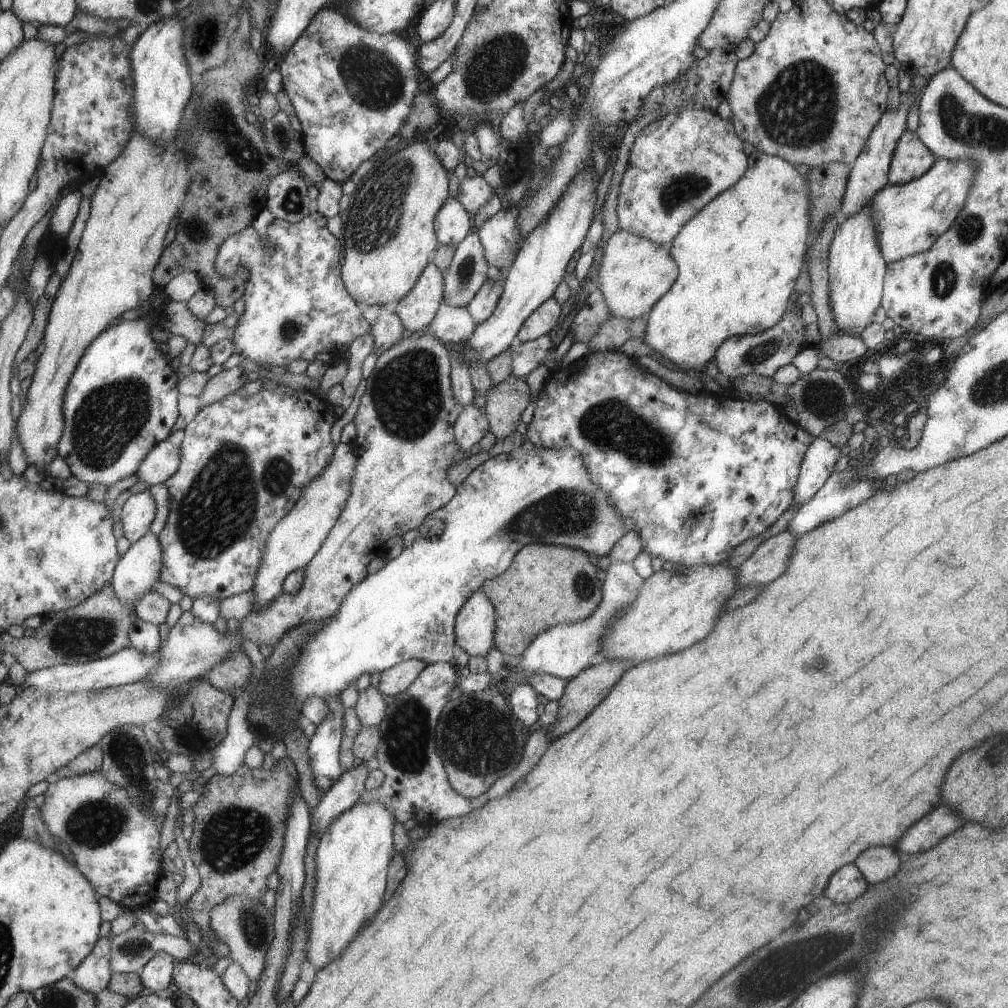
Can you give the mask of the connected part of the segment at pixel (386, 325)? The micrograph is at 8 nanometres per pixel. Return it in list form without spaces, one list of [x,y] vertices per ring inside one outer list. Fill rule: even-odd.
[[[379,306],[377,320],[371,326],[373,354],[379,356],[395,342],[399,342],[403,335],[407,335],[395,313],[387,311]]]

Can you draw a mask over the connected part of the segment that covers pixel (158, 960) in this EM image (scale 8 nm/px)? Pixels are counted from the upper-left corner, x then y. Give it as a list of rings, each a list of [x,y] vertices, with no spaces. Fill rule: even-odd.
[[[155,952],[137,971],[139,982],[145,989],[144,993],[157,994],[163,992],[172,978],[174,959],[165,952]]]

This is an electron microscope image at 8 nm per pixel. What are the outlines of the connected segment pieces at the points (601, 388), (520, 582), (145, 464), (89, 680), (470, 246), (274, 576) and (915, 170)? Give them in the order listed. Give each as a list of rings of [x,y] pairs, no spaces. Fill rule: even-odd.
[[[591,351],[566,368],[561,368],[558,372],[550,372],[535,401],[535,409],[531,422],[527,424],[525,435],[534,447],[577,450],[586,462],[587,471],[590,472],[595,486],[601,487],[603,494],[611,498],[611,502],[615,504],[615,510],[623,518],[633,518],[634,531],[642,544],[642,550],[650,557],[655,556],[662,562],[668,560],[685,567],[718,564],[719,560],[731,554],[733,550],[731,546],[737,546],[739,542],[751,536],[761,535],[773,520],[777,520],[777,516],[783,510],[787,510],[789,502],[794,500],[799,462],[802,462],[806,450],[814,440],[802,427],[791,424],[785,418],[785,413],[781,414],[781,408],[773,408],[762,398],[752,397],[748,400],[740,400],[707,392],[705,389],[697,394],[690,394],[673,388],[661,378],[641,369],[635,358],[624,356],[619,351]]]
[[[530,543],[519,549],[517,556],[510,564],[511,568],[497,578],[490,578],[480,586],[483,594],[490,598],[494,605],[493,647],[498,649],[506,659],[513,660],[531,644],[531,641],[542,633],[561,623],[571,624],[590,617],[598,608],[601,600],[601,582],[595,578],[593,564],[587,560],[587,553],[571,548],[559,548],[557,552],[544,543]]]
[[[167,438],[155,444],[134,472],[137,481],[149,484],[149,487],[164,483],[179,466],[179,447]]]
[[[129,646],[118,653],[112,654],[110,657],[74,665],[57,665],[37,670],[37,672],[27,672],[25,680],[18,688],[21,690],[23,687],[33,686],[43,690],[43,692],[47,692],[47,694],[53,694],[53,692],[55,694],[57,692],[71,694],[79,692],[79,690],[103,690],[140,681],[141,678],[145,678],[153,670],[153,666],[157,666],[157,662],[159,662],[159,650],[155,650],[151,654],[143,654],[143,652],[139,654],[137,650],[133,650]]]
[[[472,229],[461,242],[456,244],[452,261],[443,272],[444,304],[453,308],[467,306],[486,280],[488,272],[489,266],[479,236]]]
[[[351,443],[335,445],[335,452],[330,464],[303,489],[302,496],[289,513],[278,521],[274,530],[267,537],[266,552],[262,556],[262,564],[255,577],[251,592],[255,594],[253,610],[259,612],[282,592],[282,582],[286,575],[304,566],[314,557],[326,540],[327,533],[333,528],[350,496],[350,485],[354,478],[355,465],[358,464],[355,448]]]
[[[905,130],[897,139],[888,166],[888,183],[905,184],[921,177],[935,164],[934,154],[913,131]]]

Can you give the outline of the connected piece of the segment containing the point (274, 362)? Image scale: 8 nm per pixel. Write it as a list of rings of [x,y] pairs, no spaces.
[[[313,209],[295,224],[273,218],[266,228],[265,238],[273,244],[273,252],[269,256],[265,256],[261,237],[251,226],[227,237],[215,256],[214,265],[223,274],[231,275],[237,268],[247,269],[248,272],[241,296],[245,309],[232,328],[233,353],[271,368],[286,367],[293,360],[309,360],[311,363],[319,352],[325,352],[325,356],[330,356],[331,352],[341,352],[343,346],[347,348],[349,342],[362,337],[363,332],[369,330],[369,324],[363,320],[355,300],[347,294],[346,285],[339,278],[339,268],[342,268],[339,262],[341,244],[327,232],[322,214]]]

